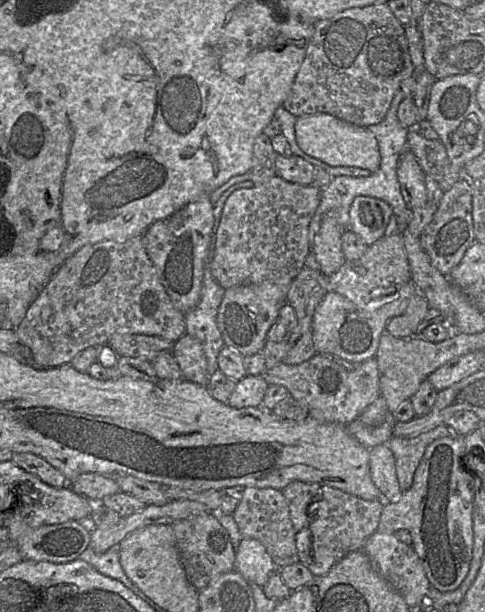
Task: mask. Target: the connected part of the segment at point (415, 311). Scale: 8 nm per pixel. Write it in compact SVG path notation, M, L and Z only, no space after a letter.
M418 292L411 297L405 311L390 319L385 330L397 338L410 338L419 333L419 325L429 310L427 300Z

